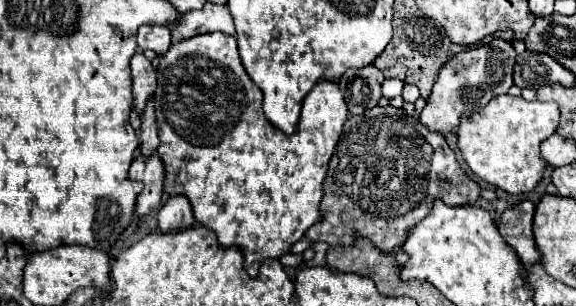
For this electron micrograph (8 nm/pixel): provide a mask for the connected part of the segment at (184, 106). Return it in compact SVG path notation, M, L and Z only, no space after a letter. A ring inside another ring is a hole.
M205 33L205 35L193 37L193 39L189 37L185 41L173 43L169 47L169 51L161 57L159 67L157 67L157 91L153 95L153 101L155 101L155 117L157 117L157 129L159 129L159 141L161 141L157 151L159 151L161 159L163 159L163 165L165 165L165 191L169 195L185 195L191 201L191 207L193 207L197 223L213 229L217 233L217 239L219 239L221 245L225 245L225 247L229 247L229 245L241 247L241 251L245 255L245 271L249 273L249 277L257 277L259 267L261 267L261 263L265 259L279 259L281 255L285 255L291 249L291 245L295 245L307 233L309 227L313 227L317 221L321 221L319 205L321 205L321 199L325 195L323 193L323 181L325 181L325 175L327 175L329 161L331 161L331 157L335 153L339 135L343 131L343 123L349 117L343 93L341 93L341 89L339 89L337 83L319 81L311 89L311 93L303 99L303 111L301 111L299 131L295 131L293 135L285 135L279 129L275 129L267 121L267 117L263 115L263 109L261 109L261 89L251 81L251 77L243 69L239 53L237 53L237 41L235 41L235 37L233 35L225 35L225 33Z

